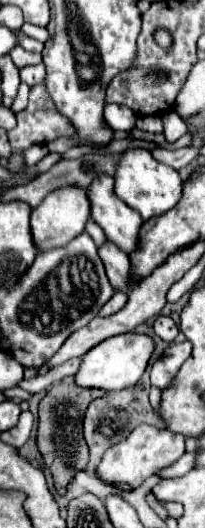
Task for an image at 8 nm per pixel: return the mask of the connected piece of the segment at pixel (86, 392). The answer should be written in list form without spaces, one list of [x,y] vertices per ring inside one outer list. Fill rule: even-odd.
[[[66,377],[60,383],[56,383],[46,397],[40,401],[40,425],[38,425],[38,449],[42,451],[44,463],[52,471],[56,489],[60,495],[64,495],[64,487],[72,481],[76,469],[84,469],[88,463],[88,447],[82,437],[82,417],[92,399],[98,399],[106,395],[102,389],[88,389],[78,387],[74,377]]]

